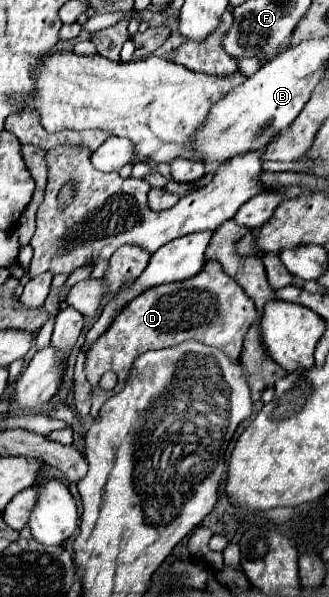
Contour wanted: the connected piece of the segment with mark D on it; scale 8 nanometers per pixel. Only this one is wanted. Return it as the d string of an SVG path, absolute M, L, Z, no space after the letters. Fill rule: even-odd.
M209 259L203 269L189 281L157 285L143 291L117 313L109 329L97 341L93 341L89 351L85 353L85 375L87 381L93 385L91 415L97 417L101 405L125 387L131 363L141 353L149 349L173 347L187 339L195 339L205 345L223 349L231 359L239 359L245 333L255 319L257 311L253 301L239 287L239 283L223 271L221 263L217 263L215 259ZM107 371L117 373L117 385L111 391L99 389L99 379Z

